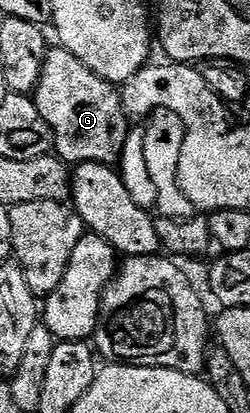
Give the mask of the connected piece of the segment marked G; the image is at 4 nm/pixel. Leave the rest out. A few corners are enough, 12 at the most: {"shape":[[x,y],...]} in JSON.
{"shape":[[64,47],[35,90],[56,156],[116,166],[129,134],[118,86]]}

